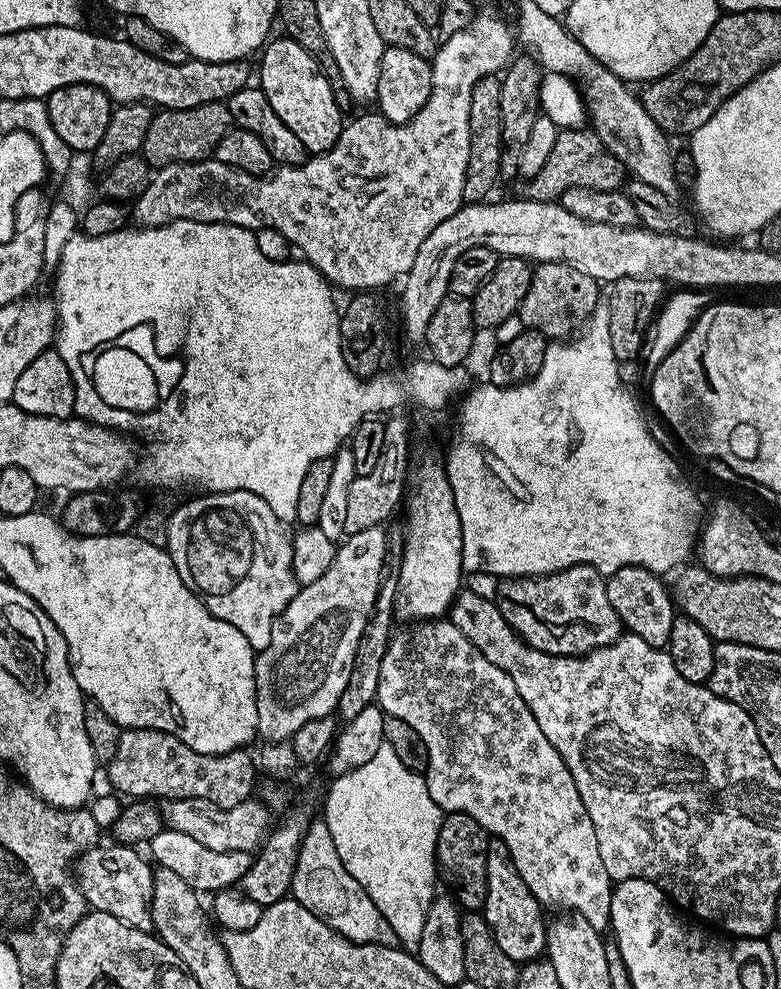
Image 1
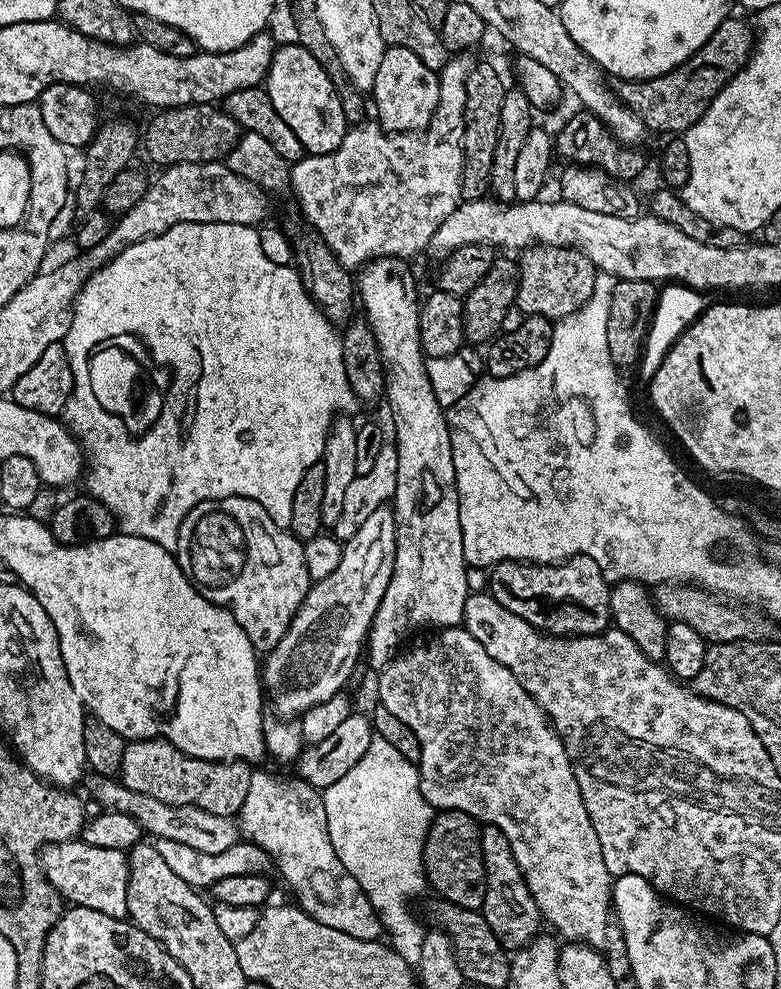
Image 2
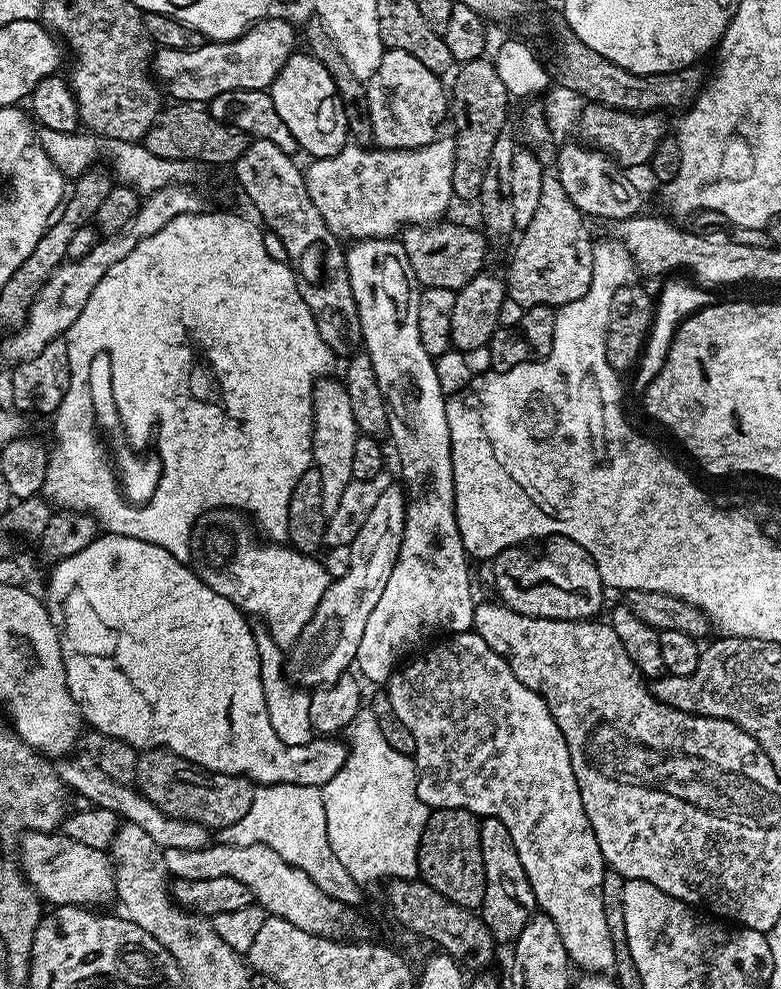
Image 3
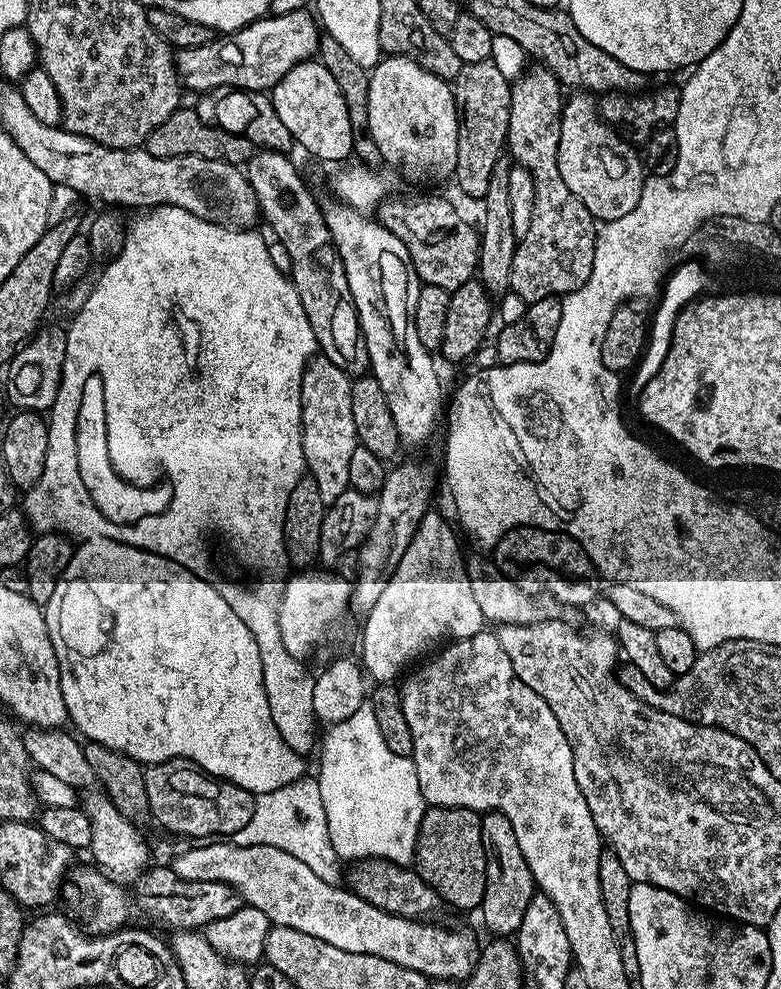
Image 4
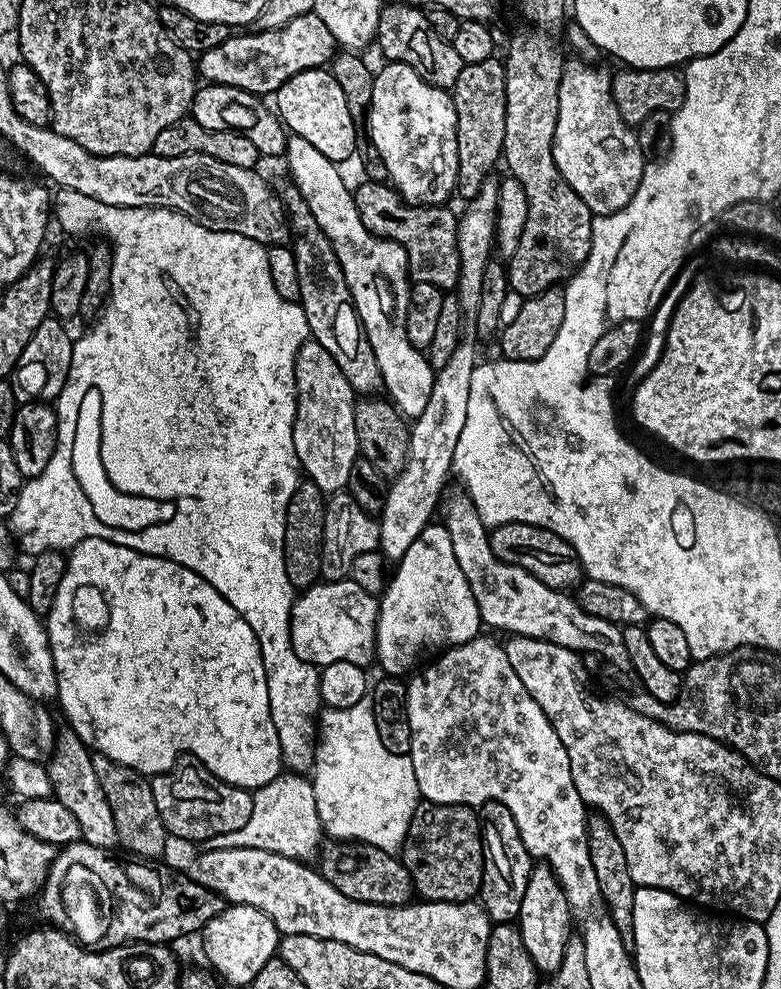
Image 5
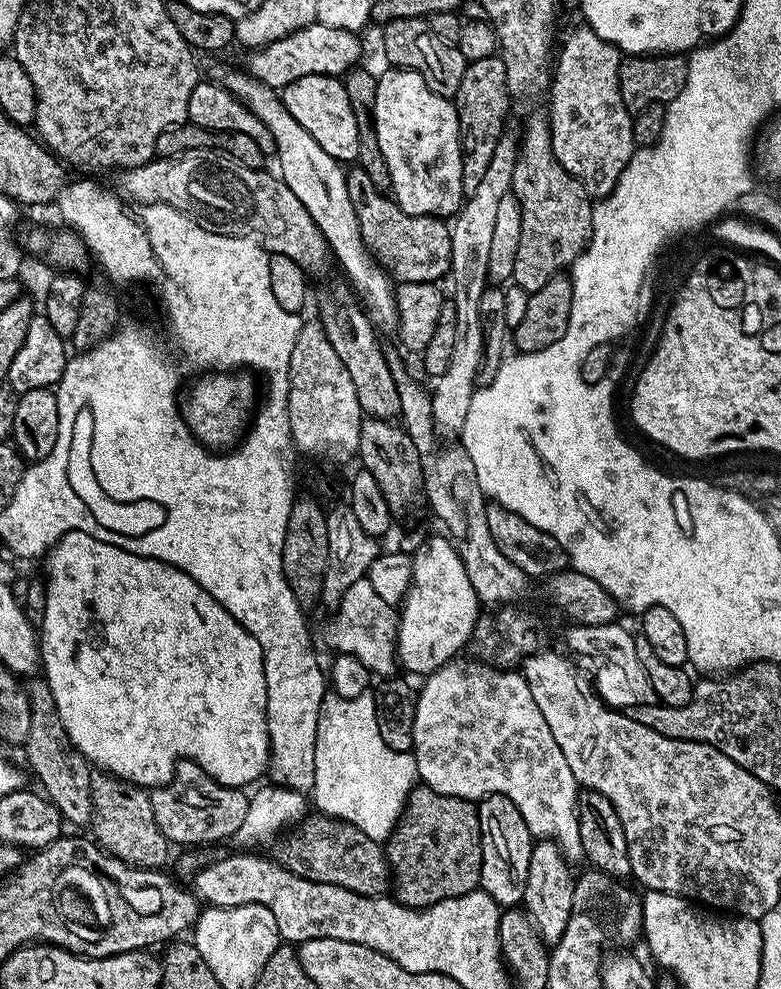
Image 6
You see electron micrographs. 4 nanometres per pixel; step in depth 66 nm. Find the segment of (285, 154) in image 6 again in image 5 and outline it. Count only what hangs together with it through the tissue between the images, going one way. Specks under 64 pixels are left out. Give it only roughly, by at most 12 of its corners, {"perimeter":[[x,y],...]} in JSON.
{"perimeter":[[287,160],[334,246],[387,399],[405,418],[436,372],[406,334],[408,251],[362,222],[337,161]]}

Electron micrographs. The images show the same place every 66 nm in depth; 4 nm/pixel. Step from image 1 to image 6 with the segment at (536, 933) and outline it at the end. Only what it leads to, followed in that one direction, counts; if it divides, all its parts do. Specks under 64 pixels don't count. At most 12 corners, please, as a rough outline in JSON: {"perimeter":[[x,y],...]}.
{"perimeter":[[502,794],[479,801],[480,888],[524,899],[534,837]]}

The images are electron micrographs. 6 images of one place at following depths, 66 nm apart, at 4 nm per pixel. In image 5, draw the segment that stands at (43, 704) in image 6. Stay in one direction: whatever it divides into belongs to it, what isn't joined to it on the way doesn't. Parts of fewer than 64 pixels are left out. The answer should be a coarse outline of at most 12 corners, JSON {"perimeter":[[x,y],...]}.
{"perimeter":[[59,733],[46,760],[52,796],[78,818],[83,843],[118,841],[92,752]]}

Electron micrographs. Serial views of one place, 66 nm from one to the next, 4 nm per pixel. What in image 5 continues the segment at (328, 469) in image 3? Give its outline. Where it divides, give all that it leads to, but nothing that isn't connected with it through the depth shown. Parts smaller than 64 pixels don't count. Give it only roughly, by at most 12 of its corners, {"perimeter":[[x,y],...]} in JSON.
{"perimeter":[[317,340],[296,355],[294,450],[322,493],[360,456],[357,393]]}

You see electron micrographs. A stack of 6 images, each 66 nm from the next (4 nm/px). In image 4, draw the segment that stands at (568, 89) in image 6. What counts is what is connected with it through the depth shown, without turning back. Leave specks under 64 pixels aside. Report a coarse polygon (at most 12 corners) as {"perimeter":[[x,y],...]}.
{"perimeter":[[595,95],[563,101],[556,161],[593,221],[638,206],[641,153]]}

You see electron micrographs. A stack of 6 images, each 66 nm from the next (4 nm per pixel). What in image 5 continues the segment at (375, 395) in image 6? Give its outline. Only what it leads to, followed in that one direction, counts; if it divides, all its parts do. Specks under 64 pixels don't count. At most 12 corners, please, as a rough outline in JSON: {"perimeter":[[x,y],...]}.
{"perimeter":[[296,185],[294,233],[298,302],[311,339],[353,392],[384,379],[346,274]]}

